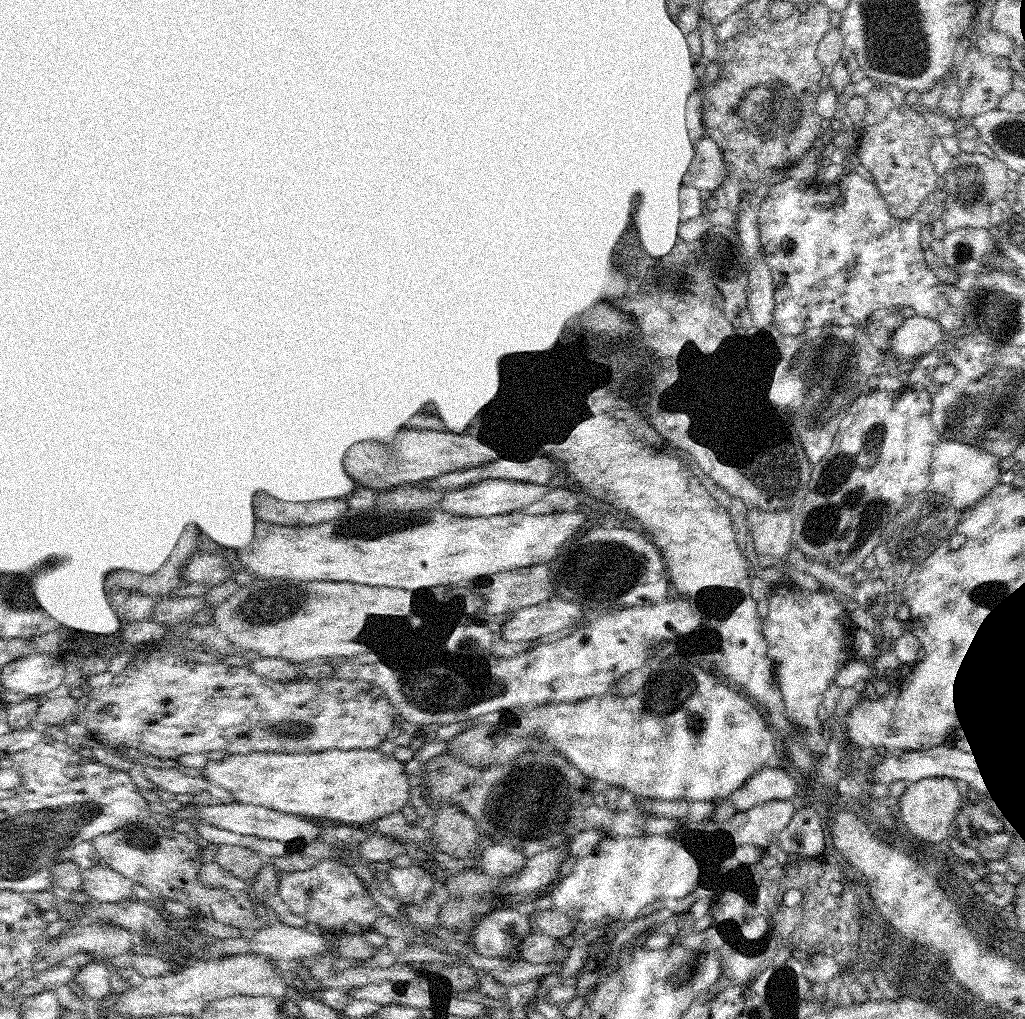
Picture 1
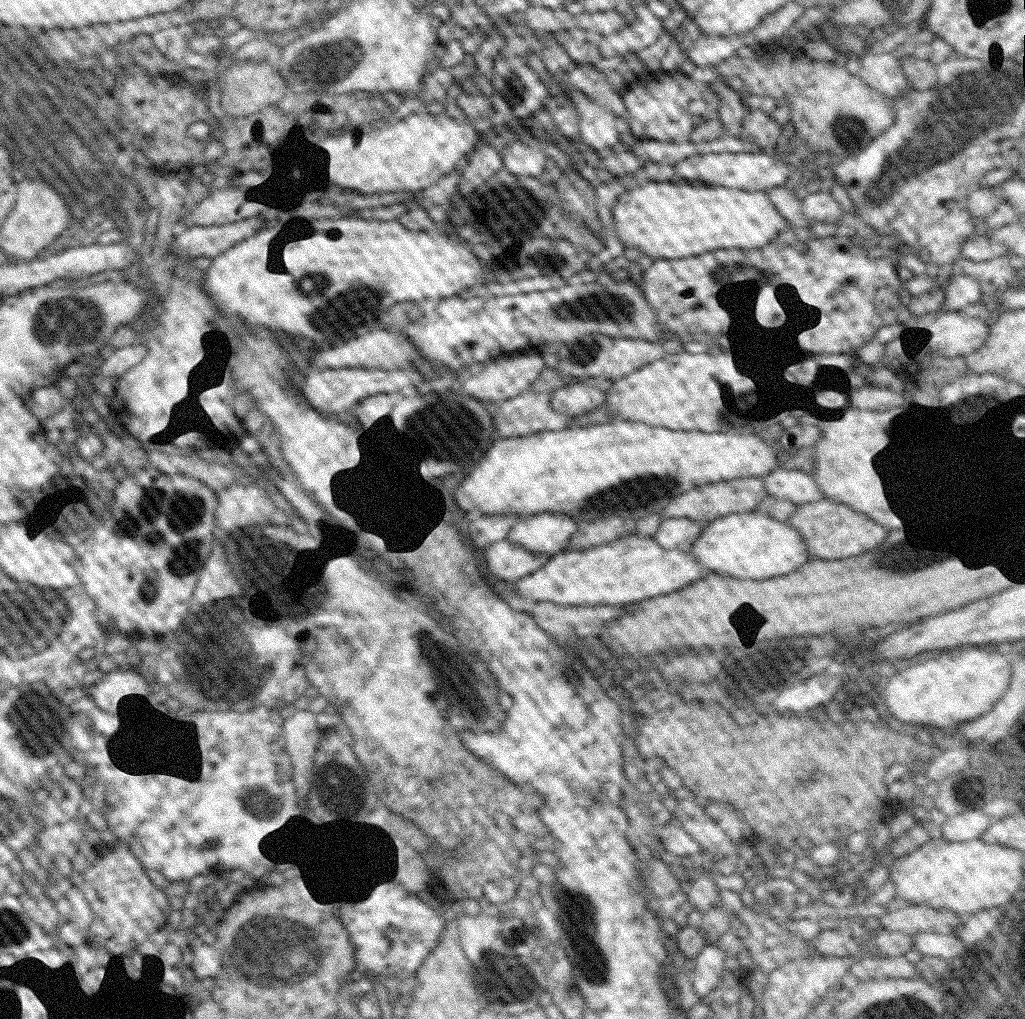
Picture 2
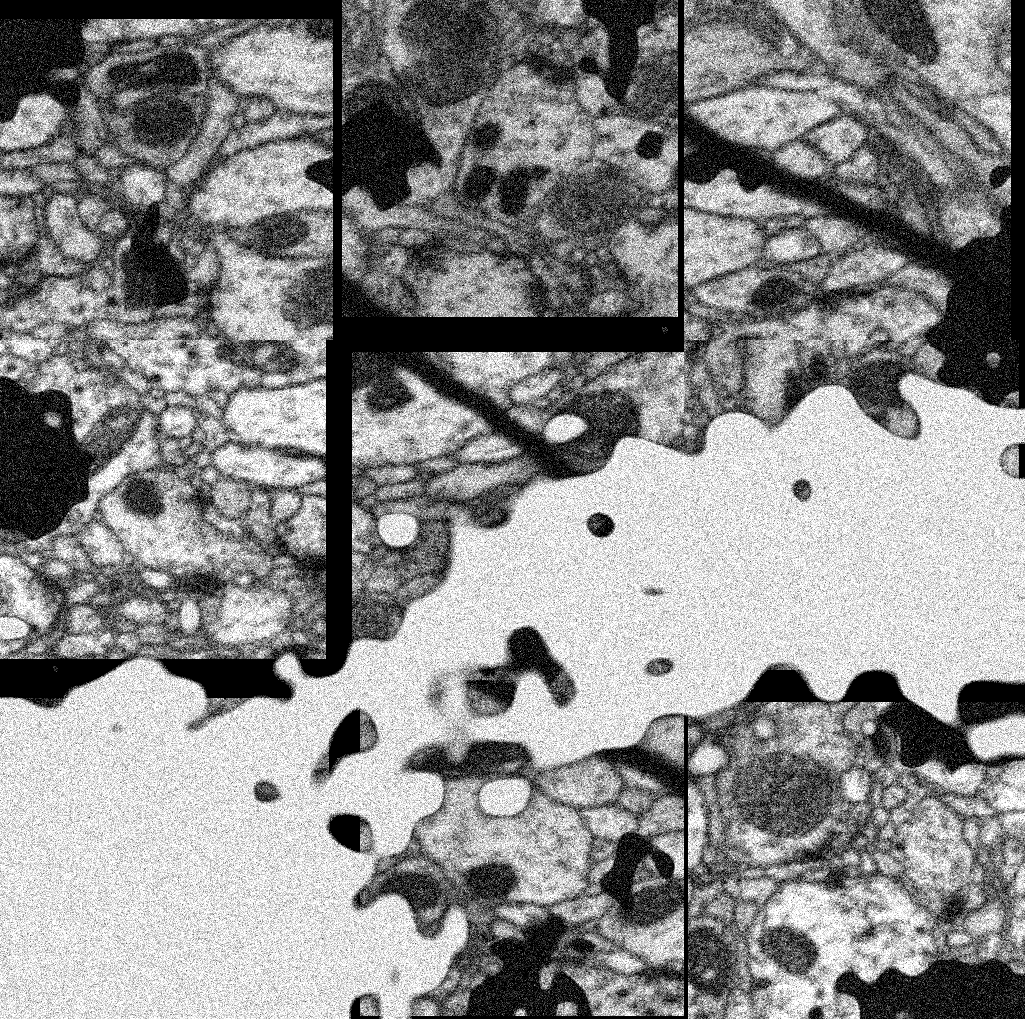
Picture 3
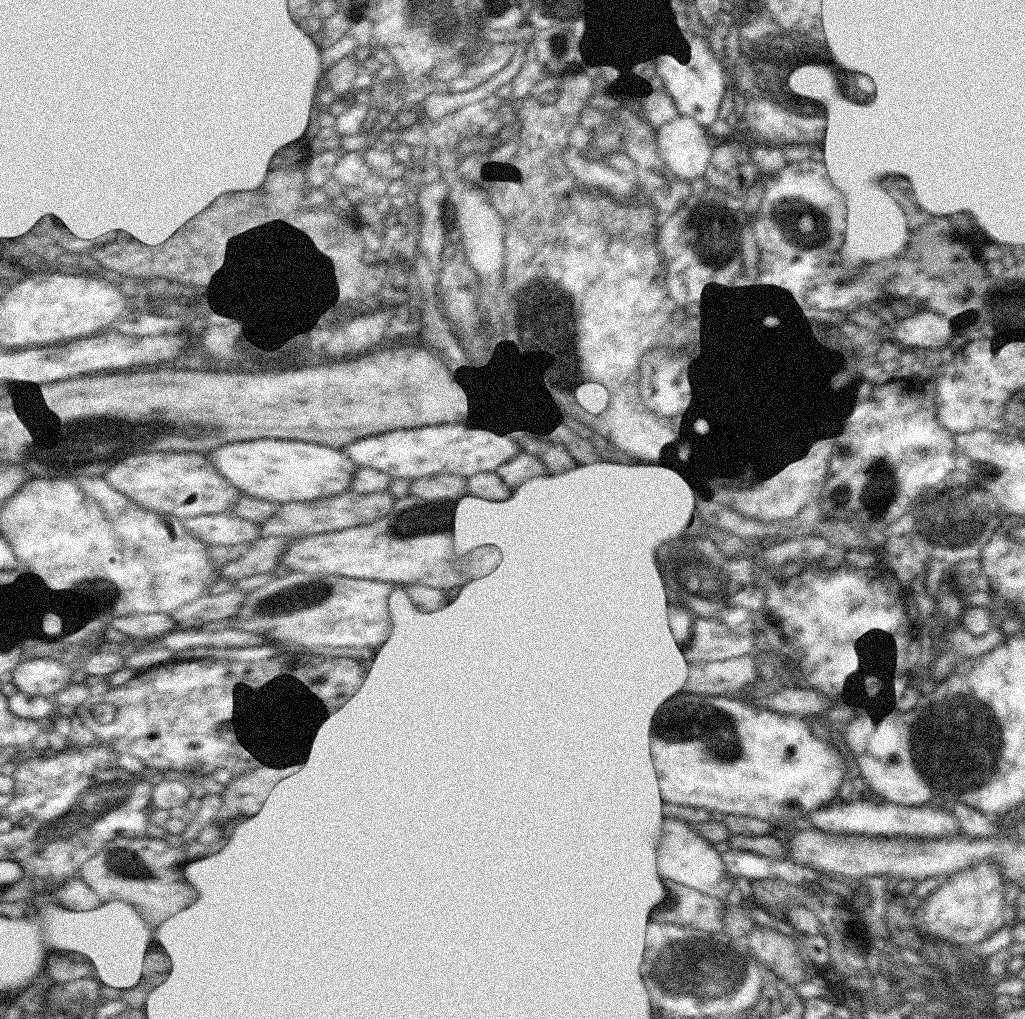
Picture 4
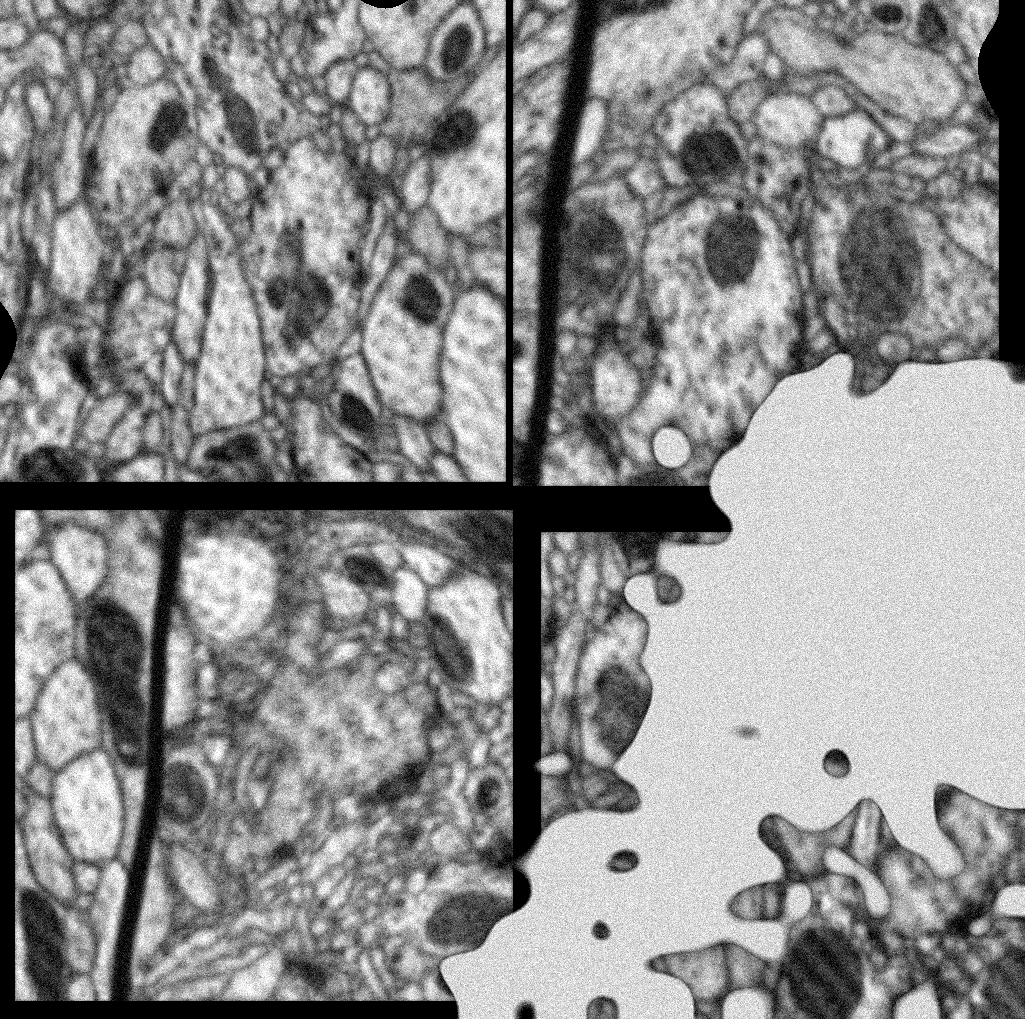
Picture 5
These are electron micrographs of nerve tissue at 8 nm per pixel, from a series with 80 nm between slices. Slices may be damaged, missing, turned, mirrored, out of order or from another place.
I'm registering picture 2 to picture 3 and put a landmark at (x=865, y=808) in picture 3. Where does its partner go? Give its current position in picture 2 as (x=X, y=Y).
(x=192, y=943)

